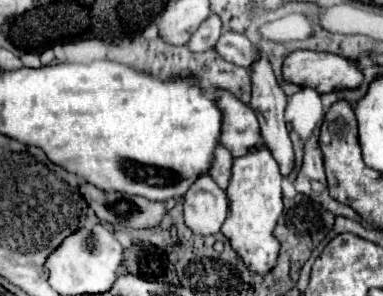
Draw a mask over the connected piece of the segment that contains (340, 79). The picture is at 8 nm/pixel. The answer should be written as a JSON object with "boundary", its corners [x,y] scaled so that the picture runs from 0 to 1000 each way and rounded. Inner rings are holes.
{"boundary":[[[773,169],[736,216],[742,277],[820,297],[825,311],[867,311],[872,297],[930,297],[945,277],[945,243],[909,196]]]}

